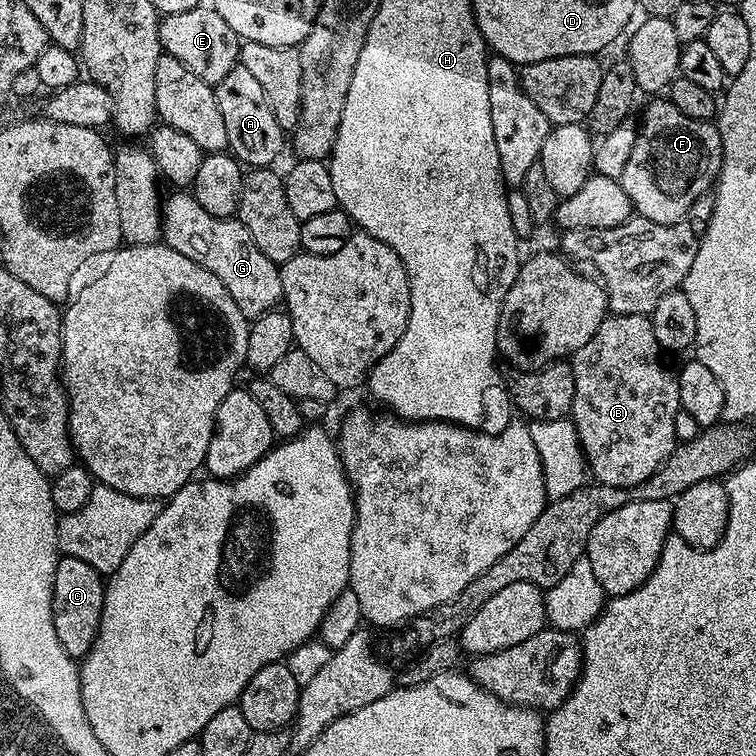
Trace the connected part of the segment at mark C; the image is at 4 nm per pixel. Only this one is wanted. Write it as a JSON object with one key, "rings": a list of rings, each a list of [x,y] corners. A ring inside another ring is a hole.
{"rings":[[[73,556],[57,559],[52,587],[52,617],[54,634],[58,634],[58,642],[62,642],[68,656],[84,658],[91,651],[100,630],[105,587],[101,573],[96,572],[94,566]]]}

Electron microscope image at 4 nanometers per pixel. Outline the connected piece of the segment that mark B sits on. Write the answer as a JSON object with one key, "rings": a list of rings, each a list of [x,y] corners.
{"rings":[[[609,314],[598,326],[594,338],[572,353],[574,370],[574,402],[570,419],[577,430],[579,451],[584,451],[587,471],[593,481],[606,486],[632,488],[658,471],[666,458],[676,449],[674,418],[680,413],[676,376],[660,361],[662,349],[654,338],[654,326],[648,316],[638,314]]]}

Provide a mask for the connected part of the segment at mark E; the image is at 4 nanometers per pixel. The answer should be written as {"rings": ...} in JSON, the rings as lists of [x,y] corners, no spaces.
{"rings":[[[201,6],[182,10],[178,14],[164,16],[160,20],[160,46],[167,55],[174,56],[202,82],[215,86],[230,74],[230,70],[237,67],[240,59],[240,45],[242,41],[230,26],[211,6]]]}

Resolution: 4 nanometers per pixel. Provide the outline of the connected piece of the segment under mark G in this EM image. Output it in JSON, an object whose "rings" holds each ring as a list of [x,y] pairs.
{"rings":[[[176,190],[173,193],[162,204],[163,243],[210,270],[210,274],[226,286],[230,298],[234,298],[238,310],[242,310],[246,318],[255,318],[275,307],[284,295],[280,269],[258,250],[258,246],[254,246],[254,238],[250,238],[250,230],[246,230],[244,223],[239,218],[215,216],[202,210],[191,191]]]}

